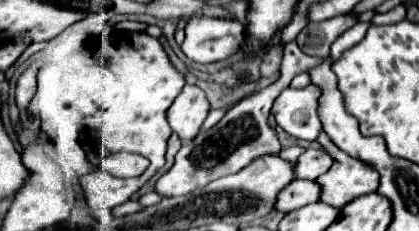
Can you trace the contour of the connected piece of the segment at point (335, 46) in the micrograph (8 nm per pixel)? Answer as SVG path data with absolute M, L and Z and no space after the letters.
M368 21L368 23L356 23L354 27L350 27L346 33L342 33L334 43L332 43L332 49L330 49L330 55L332 55L332 59L336 61L340 55L342 55L342 51L344 49L350 49L350 47L354 47L364 35L366 35L366 31L368 31L368 27L370 27L372 23Z

